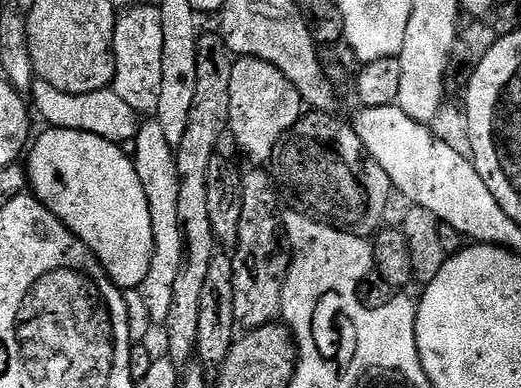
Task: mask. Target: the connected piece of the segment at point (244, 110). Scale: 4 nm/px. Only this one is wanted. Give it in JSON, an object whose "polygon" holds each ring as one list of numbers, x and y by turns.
{"polygon":[[250,55,234,58,228,134,257,162,254,164,265,165,272,160,278,141,297,124,302,114,300,93,275,65]]}

